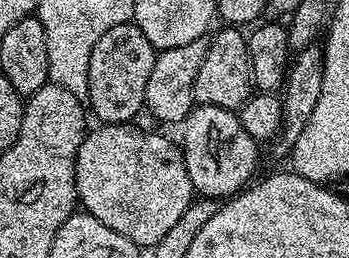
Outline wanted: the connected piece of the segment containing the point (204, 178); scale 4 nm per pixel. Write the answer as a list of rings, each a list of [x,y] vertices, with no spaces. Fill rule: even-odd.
[[[194,105],[193,111],[185,118],[183,129],[179,147],[193,189],[200,197],[228,200],[254,181],[259,143],[247,136],[247,128],[243,128],[234,111]]]

